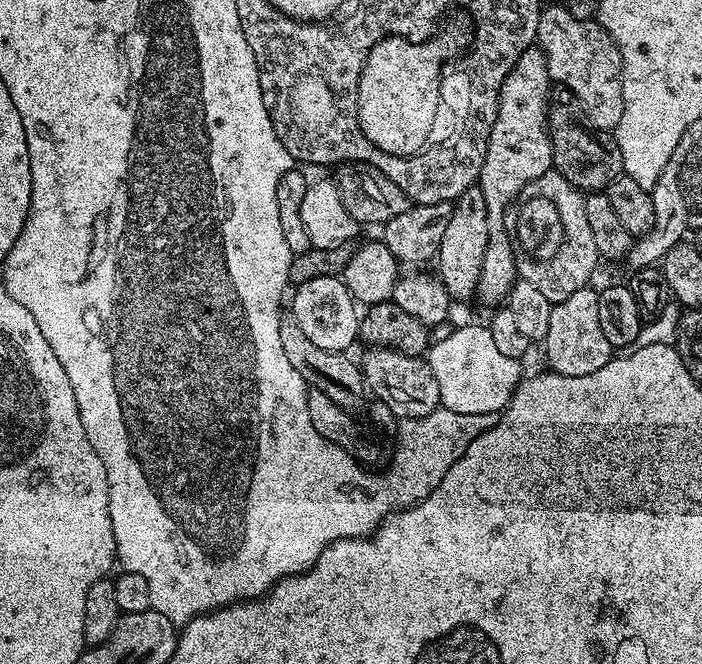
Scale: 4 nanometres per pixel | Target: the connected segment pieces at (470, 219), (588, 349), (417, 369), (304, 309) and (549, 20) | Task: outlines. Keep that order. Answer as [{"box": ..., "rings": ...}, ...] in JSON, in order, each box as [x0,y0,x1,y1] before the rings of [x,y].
[{"box":[438,186,488,301],"rings":[[[473,186],[465,190],[452,204],[452,217],[446,225],[446,234],[442,234],[442,246],[438,253],[438,279],[444,284],[453,301],[473,299],[476,296],[476,287],[480,285],[480,275],[484,269],[486,258],[486,246],[488,245],[488,211],[486,210],[486,198],[482,198],[482,190]]]},{"box":[542,286,614,376],"rings":[[[589,286],[570,294],[566,302],[558,302],[550,310],[550,326],[546,330],[546,338],[542,342],[544,356],[548,359],[547,367],[563,376],[581,376],[594,374],[594,370],[602,370],[606,362],[614,359],[614,349],[606,342],[606,334],[602,334],[602,326],[598,323],[599,291]]]},{"box":[362,346,441,420],"rings":[[[372,346],[367,351],[364,360],[362,359],[362,371],[367,391],[375,399],[386,402],[386,406],[390,406],[390,410],[397,418],[417,420],[441,407],[438,381],[434,379],[427,359],[408,356],[405,352],[397,352],[394,348],[383,346]]]},{"box":[290,276,361,352],"rings":[[[340,276],[310,278],[310,282],[295,285],[293,292],[296,293],[293,296],[291,293],[290,296],[290,304],[292,300],[290,315],[296,319],[298,326],[302,326],[302,334],[306,334],[306,338],[310,338],[310,342],[314,342],[314,346],[318,346],[324,352],[348,352],[351,349],[351,344],[357,343],[360,335],[361,313],[358,311],[356,301],[348,292],[347,283]]]},{"box":[535,2,624,130],"rings":[[[556,2],[543,9],[538,18],[538,30],[535,43],[546,54],[549,81],[561,84],[573,92],[575,103],[579,104],[588,123],[597,130],[614,130],[624,113],[624,99],[622,98],[622,54],[618,46],[610,38],[610,34],[595,19],[583,20],[574,18],[570,10],[564,8],[563,3]]]}]

